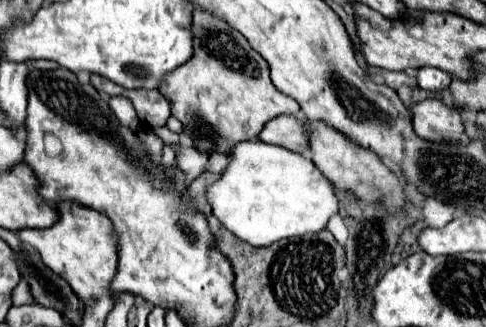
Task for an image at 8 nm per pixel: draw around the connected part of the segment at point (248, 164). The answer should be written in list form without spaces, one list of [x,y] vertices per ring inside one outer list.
[[[261,140],[241,142],[233,148],[231,164],[221,174],[221,178],[207,188],[207,196],[209,204],[213,206],[213,214],[221,220],[221,224],[229,228],[237,238],[255,248],[273,244],[281,238],[325,230],[329,218],[339,212],[339,200],[335,196],[333,184],[319,172],[319,168],[315,168],[311,160],[283,146],[265,144]]]

